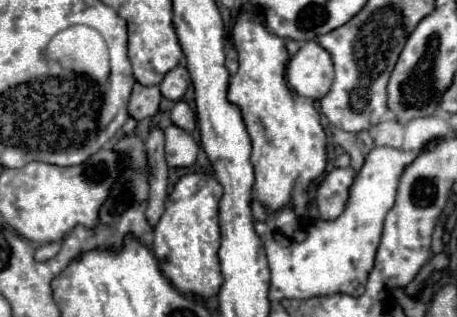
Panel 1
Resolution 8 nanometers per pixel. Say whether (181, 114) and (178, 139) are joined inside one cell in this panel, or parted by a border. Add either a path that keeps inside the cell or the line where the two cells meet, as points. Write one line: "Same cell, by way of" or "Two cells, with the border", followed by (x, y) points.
Two cells, with the border (173, 124), (175, 126), (178, 126), (179, 128), (182, 128), (183, 130), (185, 130), (185, 132), (195, 134)

